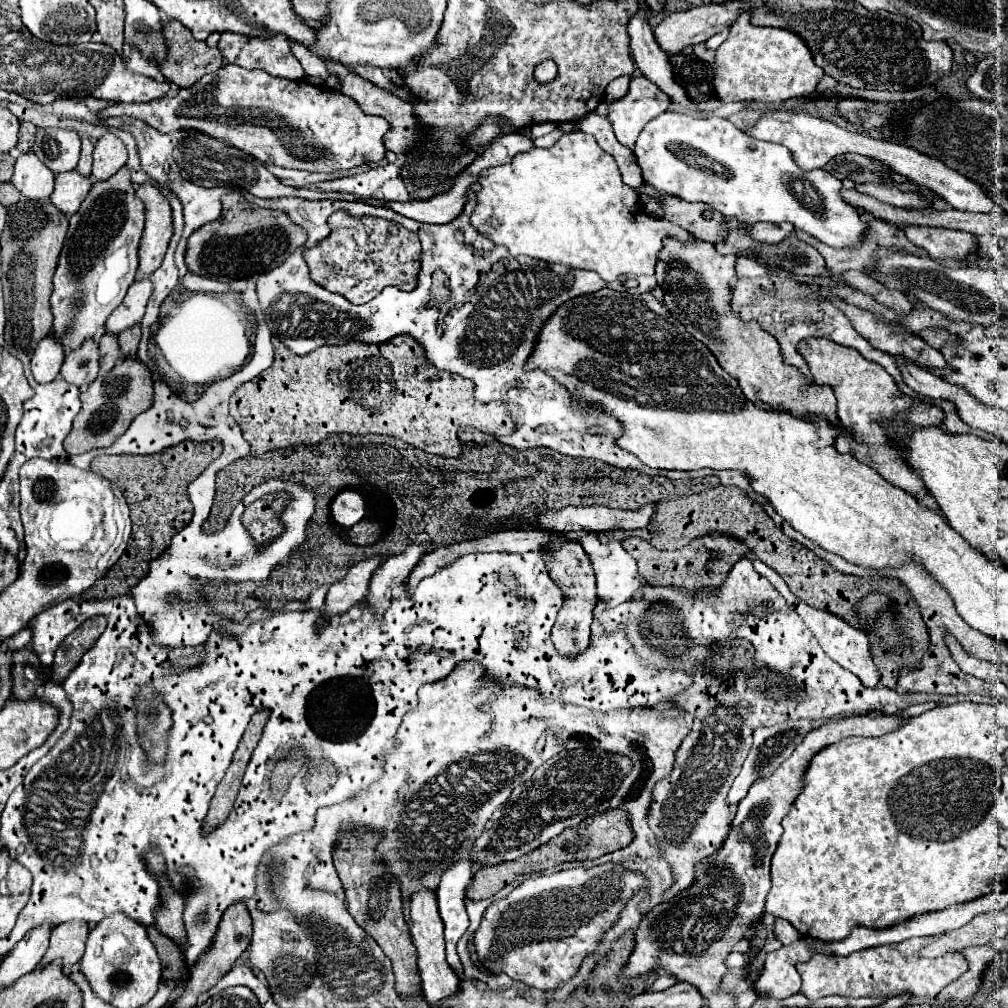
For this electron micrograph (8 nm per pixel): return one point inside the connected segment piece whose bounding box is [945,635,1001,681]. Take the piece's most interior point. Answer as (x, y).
(983, 669)

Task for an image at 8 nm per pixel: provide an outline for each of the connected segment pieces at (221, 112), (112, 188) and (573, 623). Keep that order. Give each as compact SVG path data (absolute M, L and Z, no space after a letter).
M229 63L217 73L201 77L197 85L179 89L175 97L161 97L149 103L115 103L99 111L99 115L129 115L161 133L199 131L249 153L261 163L325 173L381 161L385 157L381 139L389 129L383 117L363 115L361 107L339 91L311 85L305 79L289 81Z
M121 167L113 177L93 183L87 199L81 203L79 211L69 219L69 231L65 239L65 247L59 257L57 273L53 279L53 295L51 309L55 315L53 321L53 337L65 347L65 351L77 349L85 339L93 337L99 327L105 325L107 317L121 305L129 285L135 281L135 273L139 267L139 241L145 227L145 205L135 195L135 187L127 167Z
M567 541L561 545L551 545L551 547L543 549L543 553L545 553L549 577L561 587L561 593L563 593L563 607L551 629L551 639L555 643L555 649L561 655L577 655L589 645L589 633L591 633L589 627L593 621L593 609L599 601L597 593L595 593L593 567L591 567L591 561L589 561L587 553L583 551L583 547L573 541Z

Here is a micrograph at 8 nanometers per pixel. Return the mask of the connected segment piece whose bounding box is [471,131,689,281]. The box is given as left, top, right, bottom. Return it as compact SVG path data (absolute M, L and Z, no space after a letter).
M583 131L563 135L553 147L533 147L525 153L517 153L509 165L493 167L479 179L481 191L477 193L477 209L471 215L471 225L495 243L509 249L511 255L531 255L551 263L563 263L579 269L599 273L605 281L613 281L619 275L655 275L657 253L663 247L665 237L685 239L689 233L667 219L655 219L639 205L635 189L621 181L615 159L605 153L593 135Z

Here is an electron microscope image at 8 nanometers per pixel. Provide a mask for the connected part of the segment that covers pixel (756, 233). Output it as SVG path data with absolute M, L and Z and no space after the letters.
M755 223L751 225L749 235L761 243L777 243L783 241L795 227L789 223Z

